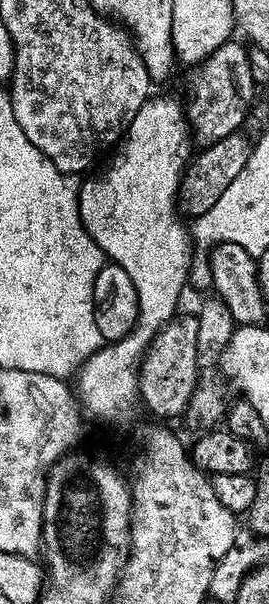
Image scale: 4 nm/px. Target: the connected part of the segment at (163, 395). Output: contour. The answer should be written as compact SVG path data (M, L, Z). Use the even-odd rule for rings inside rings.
M177 314L172 317L171 320L168 321L168 323L163 324L163 326L160 327L160 332L157 333L156 337L150 341L148 344L147 350L144 352L144 356L142 359L140 359L140 400L142 401L142 404L145 404L146 407L149 408L150 411L153 412L156 416L161 416L161 421L168 422L168 419L171 418L171 416L180 416L183 417L185 415L185 412L188 409L188 403L190 402L190 398L192 397L193 392L196 391L198 387L198 322L197 317L195 315L190 314L190 316L183 316L183 314Z

